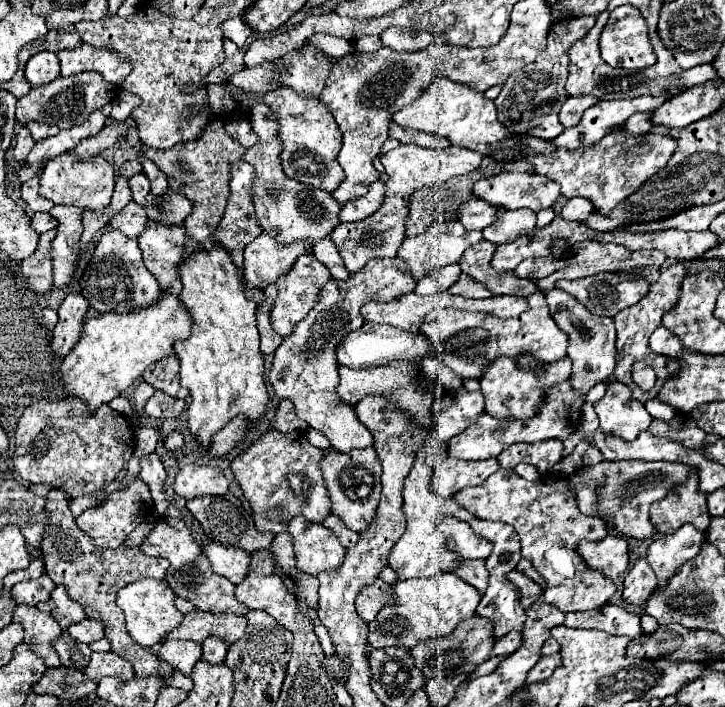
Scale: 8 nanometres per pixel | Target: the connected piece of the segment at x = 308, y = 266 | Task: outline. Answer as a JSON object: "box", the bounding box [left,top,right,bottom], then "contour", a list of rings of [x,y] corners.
{"box":[270,254,330,338],"contour":[[[304,254],[296,260],[296,264],[292,266],[292,270],[288,272],[288,276],[282,276],[278,278],[276,286],[278,286],[278,298],[276,298],[276,304],[270,312],[270,322],[272,322],[272,328],[284,338],[288,334],[292,334],[294,326],[306,318],[306,314],[316,306],[318,302],[318,292],[322,290],[322,286],[330,280],[330,272],[328,268],[318,262],[312,254]]]}

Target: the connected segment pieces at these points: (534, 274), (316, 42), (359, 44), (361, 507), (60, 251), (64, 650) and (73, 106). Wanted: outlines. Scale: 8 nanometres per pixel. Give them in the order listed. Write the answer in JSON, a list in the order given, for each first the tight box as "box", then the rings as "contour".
[{"box":[516,257,564,280],"contour":[[[540,257],[532,258],[532,260],[524,260],[522,264],[516,266],[516,274],[520,278],[530,278],[530,280],[536,280],[536,278],[546,278],[550,276],[552,272],[556,272],[564,269],[564,259],[554,259],[552,257]]]},{"box":[308,36,354,56],"contour":[[[312,36],[312,40],[308,40],[308,46],[316,46],[320,48],[324,54],[328,56],[344,56],[348,52],[354,52],[354,46],[348,40],[342,38],[326,38],[326,36]]]},{"box":[354,36,382,52],"contour":[[[364,36],[364,38],[356,40],[354,46],[356,46],[356,50],[360,50],[360,52],[374,52],[374,50],[378,50],[378,48],[382,46],[382,42],[380,42],[378,36]]]},{"box":[320,446,382,532],"contour":[[[372,446],[362,448],[362,450],[352,450],[352,452],[336,452],[332,448],[324,450],[324,456],[320,460],[320,470],[326,480],[326,488],[330,494],[332,502],[332,514],[340,516],[340,520],[346,524],[346,528],[354,532],[364,532],[368,524],[376,516],[378,500],[380,500],[380,476],[382,476],[382,466],[376,456],[376,450]]]},{"box":[50,206,82,288],"contour":[[[54,206],[50,214],[58,220],[58,228],[56,228],[58,234],[52,240],[52,260],[54,260],[54,286],[52,288],[66,288],[80,260],[82,208]]]},{"box":[54,632,92,670],"contour":[[[66,632],[54,642],[54,648],[62,660],[62,666],[78,668],[78,670],[84,670],[88,666],[88,660],[92,654],[90,646],[72,640],[72,636],[68,636]]]},{"box":[16,72,116,128],"contour":[[[80,72],[76,76],[58,76],[50,84],[44,86],[32,86],[26,96],[18,100],[16,106],[16,122],[28,124],[28,122],[46,122],[58,128],[72,128],[76,124],[82,124],[90,112],[102,108],[106,102],[112,102],[116,94],[112,94],[116,88],[108,84],[98,72]]]}]

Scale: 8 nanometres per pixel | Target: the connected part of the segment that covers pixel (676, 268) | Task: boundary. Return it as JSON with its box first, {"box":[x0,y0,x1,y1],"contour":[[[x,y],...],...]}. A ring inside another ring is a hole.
{"box":[614,262,688,404],"contour":[[[682,262],[670,264],[670,266],[662,272],[660,280],[650,286],[650,292],[648,292],[648,296],[644,296],[644,300],[638,300],[632,308],[626,308],[626,310],[622,310],[620,314],[614,316],[614,324],[616,324],[616,348],[618,348],[618,362],[616,362],[614,378],[616,378],[618,382],[626,384],[628,388],[632,388],[632,396],[634,396],[636,400],[640,400],[642,404],[646,404],[648,400],[656,398],[658,392],[660,392],[660,388],[664,386],[664,382],[674,376],[674,374],[668,372],[668,368],[666,368],[668,360],[666,360],[664,356],[658,356],[658,354],[654,354],[654,352],[650,350],[648,338],[650,338],[650,334],[660,326],[662,316],[664,316],[668,310],[672,310],[672,308],[676,306],[676,300],[678,300],[678,296],[680,296],[680,278],[684,278],[686,274],[688,274],[688,266],[686,266],[686,264],[682,264]],[[636,360],[644,360],[648,366],[652,366],[652,368],[656,370],[658,382],[656,382],[656,386],[654,386],[652,392],[640,392],[640,388],[632,382],[632,372],[630,372],[630,368],[632,368],[632,364],[634,364]]]}

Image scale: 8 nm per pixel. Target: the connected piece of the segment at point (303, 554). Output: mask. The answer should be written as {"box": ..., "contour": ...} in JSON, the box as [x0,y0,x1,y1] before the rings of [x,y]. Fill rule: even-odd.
{"box":[288,516,346,576],"contour":[[[294,516],[288,534],[294,538],[296,568],[306,574],[317,576],[322,570],[340,568],[346,550],[340,546],[340,540],[322,524],[304,520],[304,516]]]}

